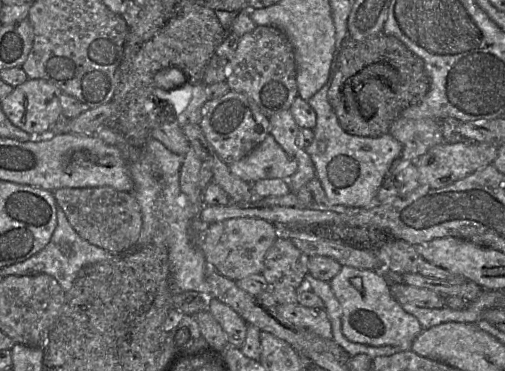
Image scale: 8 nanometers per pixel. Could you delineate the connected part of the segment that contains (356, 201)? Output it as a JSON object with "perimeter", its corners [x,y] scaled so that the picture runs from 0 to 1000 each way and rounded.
{"perimeter":[[[655,205],[644,232],[608,275],[622,294],[628,329],[618,385],[604,399],[624,450],[655,553],[735,561],[750,550],[749,512],[778,437],[794,420],[798,394],[772,361],[749,369],[695,364],[679,350],[667,310],[650,270]]]}

